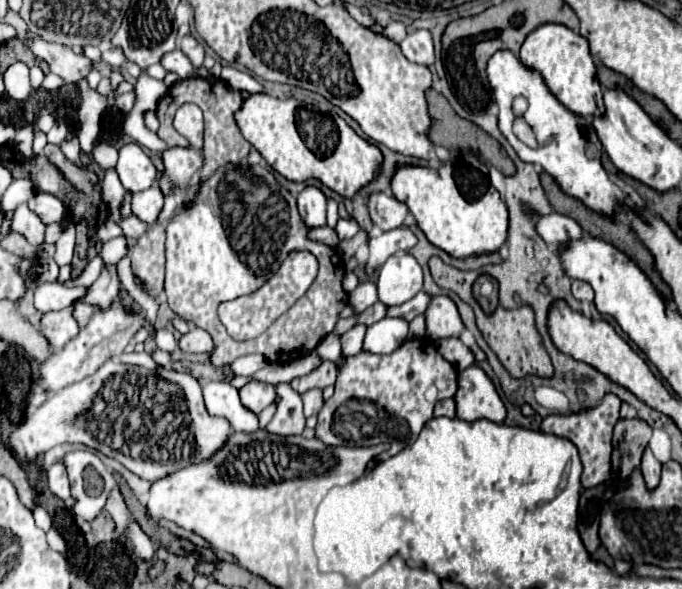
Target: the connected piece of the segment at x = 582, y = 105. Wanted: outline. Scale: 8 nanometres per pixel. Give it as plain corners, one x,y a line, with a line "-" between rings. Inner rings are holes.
545,23
525,39
519,57
529,69
541,73
549,91
569,111
573,111
577,115
589,115
589,117
605,115
603,91
601,91
601,85
595,75
595,65
593,65
593,59
589,53
589,43
579,33
567,29
565,25

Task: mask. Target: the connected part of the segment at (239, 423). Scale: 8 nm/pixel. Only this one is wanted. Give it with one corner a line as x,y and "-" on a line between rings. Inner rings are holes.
211,381
203,385
203,397
205,397
205,407
209,415
225,417
233,431
257,431
257,417
255,413
249,413
245,405
241,405
241,399
237,395
237,389
227,383
227,381

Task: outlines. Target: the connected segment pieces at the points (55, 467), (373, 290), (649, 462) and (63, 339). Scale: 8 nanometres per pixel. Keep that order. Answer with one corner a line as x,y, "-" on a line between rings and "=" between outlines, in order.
55,461
49,469
49,489
59,497
67,499
69,497
69,477
65,473
65,465
61,461
=
373,281
359,283
357,289
353,289
353,291
349,293
349,303
351,303
353,309
355,309
355,315
359,315
359,313
365,311
367,307
371,307
375,301
377,301
377,287
375,287
=
647,447
645,453
643,453
643,461
641,461
641,473
643,473
643,479
645,479
645,485
647,489
657,489
659,481
661,481
661,463
653,457
651,449
=
71,307
63,311
49,311
41,319
43,335
47,337
51,349
61,349
69,339
77,335
77,321
71,315

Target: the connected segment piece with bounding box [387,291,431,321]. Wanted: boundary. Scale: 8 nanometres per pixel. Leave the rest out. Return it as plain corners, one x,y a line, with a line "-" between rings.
419,291
411,301
397,305
397,307
387,307
387,317
401,317
405,321
411,321
417,315
423,315
431,297
425,291

